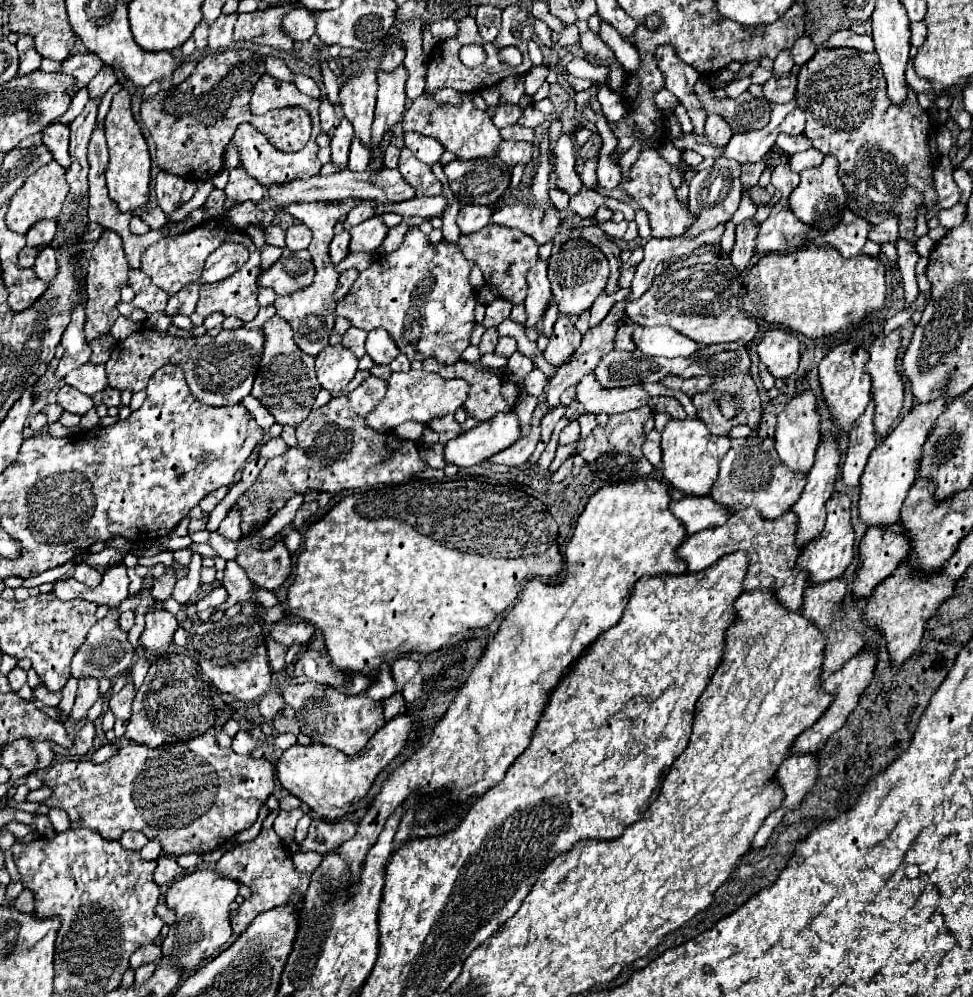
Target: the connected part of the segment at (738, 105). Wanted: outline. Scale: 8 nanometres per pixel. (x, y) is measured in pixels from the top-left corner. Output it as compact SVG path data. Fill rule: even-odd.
M700 79L694 85L694 91L702 101L704 111L722 115L722 119L732 127L732 133L754 131L768 125L770 103L764 97L756 99L746 91L738 99L728 99L728 97L716 99L710 85L704 83L704 79Z

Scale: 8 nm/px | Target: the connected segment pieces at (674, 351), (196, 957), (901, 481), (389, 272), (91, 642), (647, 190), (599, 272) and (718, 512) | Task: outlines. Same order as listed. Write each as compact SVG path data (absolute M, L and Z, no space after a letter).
M666 325L636 327L632 339L644 355L654 357L692 357L698 351L698 343Z
M198 869L194 873L178 877L164 895L166 905L176 913L176 921L170 925L160 949L164 957L172 957L174 963L184 971L184 975L194 973L204 967L210 957L214 957L232 937L230 927L230 903L238 895L238 881L232 881L212 871Z
M946 401L916 403L914 409L902 419L902 423L868 457L864 475L860 477L860 501L858 501L858 519L866 527L886 529L888 525L894 525L900 519L904 497L916 479L920 449L928 437L928 431L934 427L936 417L942 413L944 403Z
M408 227L396 251L374 259L370 267L358 275L344 301L336 305L336 315L346 317L354 327L364 331L384 327L410 361L436 357L444 365L456 363L462 357L462 351L470 345L470 331L474 327L474 305L478 301L478 295L470 285L470 271L474 265L474 261L464 257L458 243L450 243L446 239L430 243L418 227Z
M102 619L90 629L84 645L74 655L72 675L114 679L130 669L132 655L134 651L118 623L112 619Z
M656 149L640 151L636 163L630 167L630 177L620 181L620 189L628 193L628 197L648 213L650 225L652 225L652 237L680 237L694 221L696 215L692 215L688 203L682 203L676 197L674 185L670 183L670 171L672 165L660 157Z
M566 233L556 235L554 249L548 259L548 279L560 313L580 315L584 309L592 307L594 299L604 291L608 275L608 259L604 257L604 253L600 253L600 249L596 249L596 245L584 239L568 239Z
M684 497L680 501L670 501L670 511L676 519L682 521L686 535L694 535L710 527L720 527L730 517L724 513L724 509L716 509L710 497Z

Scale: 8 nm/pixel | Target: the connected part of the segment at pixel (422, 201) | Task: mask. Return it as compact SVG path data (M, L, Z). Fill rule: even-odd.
M444 195L438 197L414 197L402 201L400 205L376 205L376 213L400 213L402 217L442 217L448 199Z

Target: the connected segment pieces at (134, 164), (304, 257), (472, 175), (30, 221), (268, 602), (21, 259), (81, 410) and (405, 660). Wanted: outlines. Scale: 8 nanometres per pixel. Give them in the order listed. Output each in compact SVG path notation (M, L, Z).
M126 89L118 91L112 99L110 111L106 115L106 141L108 141L108 153L110 153L110 163L106 169L106 183L110 197L118 203L120 211L134 211L140 209L148 203L148 185L150 185L150 155L148 155L148 145L132 119L130 113L130 95Z
M284 249L282 257L258 277L262 287L272 287L278 295L294 293L314 281L314 265L308 251Z
M500 157L450 161L444 173L454 197L464 205L492 205L510 183L510 167Z
M56 161L44 165L32 177L28 177L28 181L24 181L24 187L20 187L16 191L16 197L12 197L8 213L6 213L8 229L16 231L16 233L26 233L40 219L56 219L60 215L66 195L68 195L66 169L62 165L58 165Z
M254 585L254 589L252 589L252 595L254 595L256 601L258 601L260 605L264 605L264 607L274 607L274 605L278 603L278 599L274 597L272 591L266 591L266 589L256 587L256 585Z
M24 247L20 253L18 253L18 267L32 267L32 261L38 253L38 247Z
M64 385L60 387L58 391L58 405L64 407L64 411L68 413L76 413L76 415L84 415L86 411L90 411L94 407L92 403L92 397L80 393L78 389L72 389L70 385Z
M402 657L402 659L396 659L392 663L392 675L394 675L394 681L398 687L402 687L408 679L412 679L416 673L418 673L418 661L410 659L410 657Z

